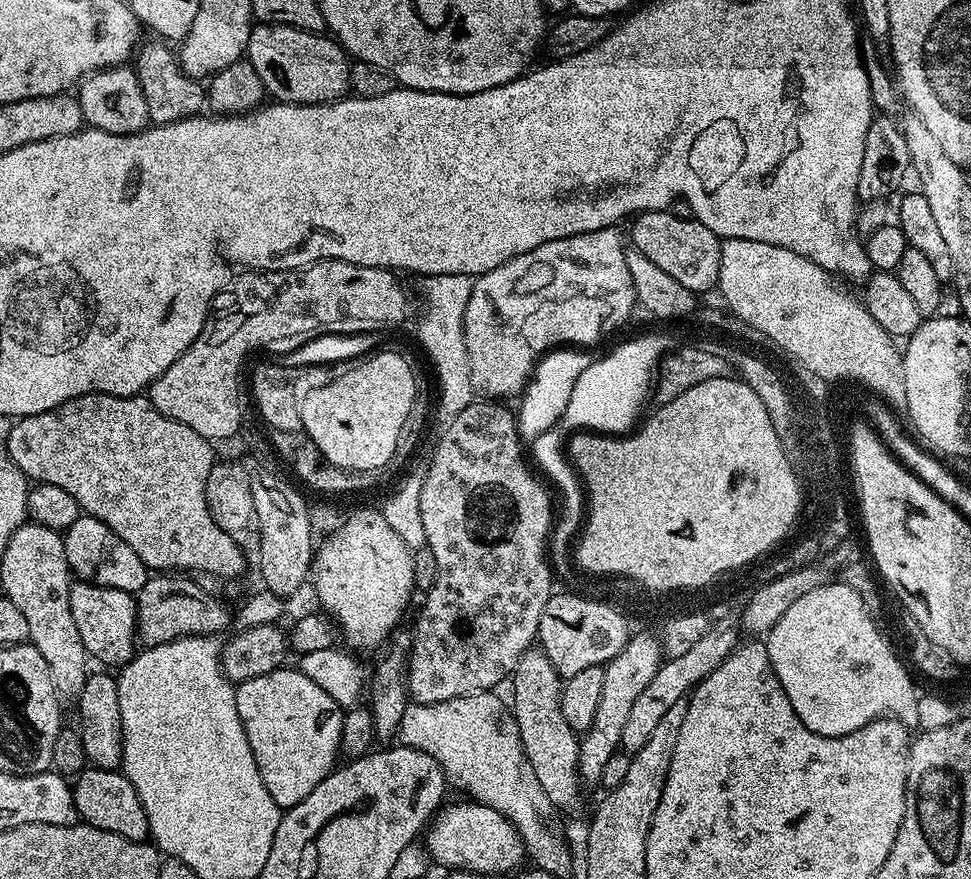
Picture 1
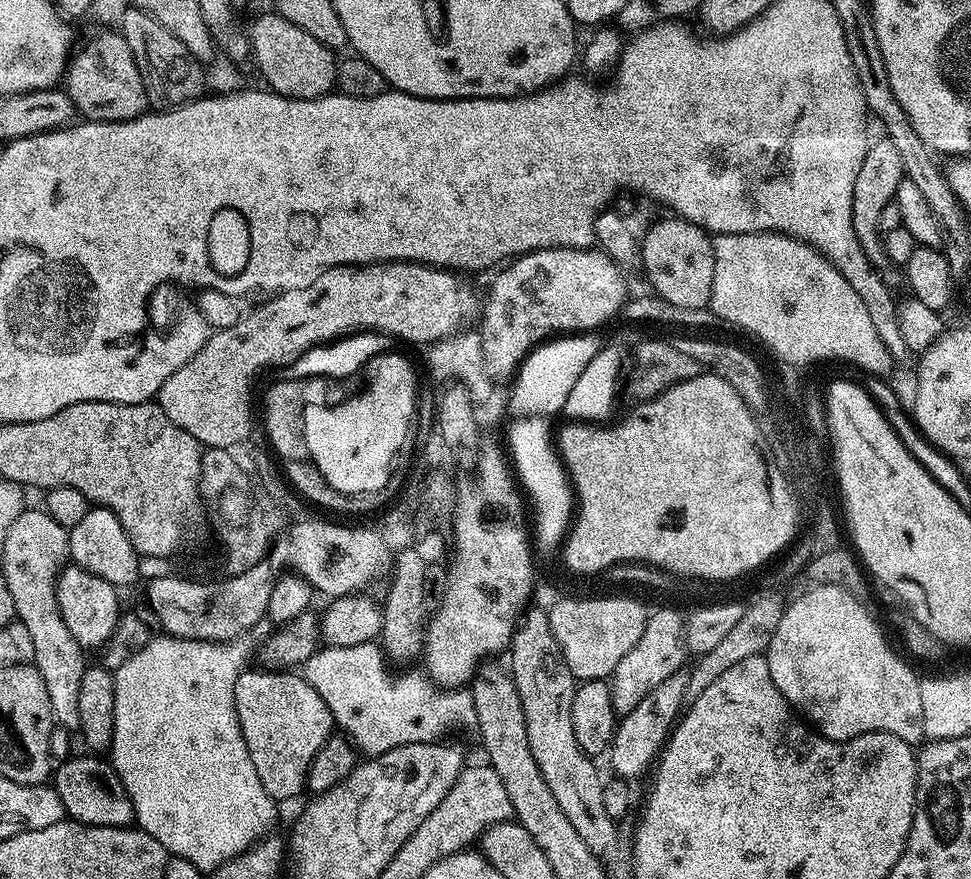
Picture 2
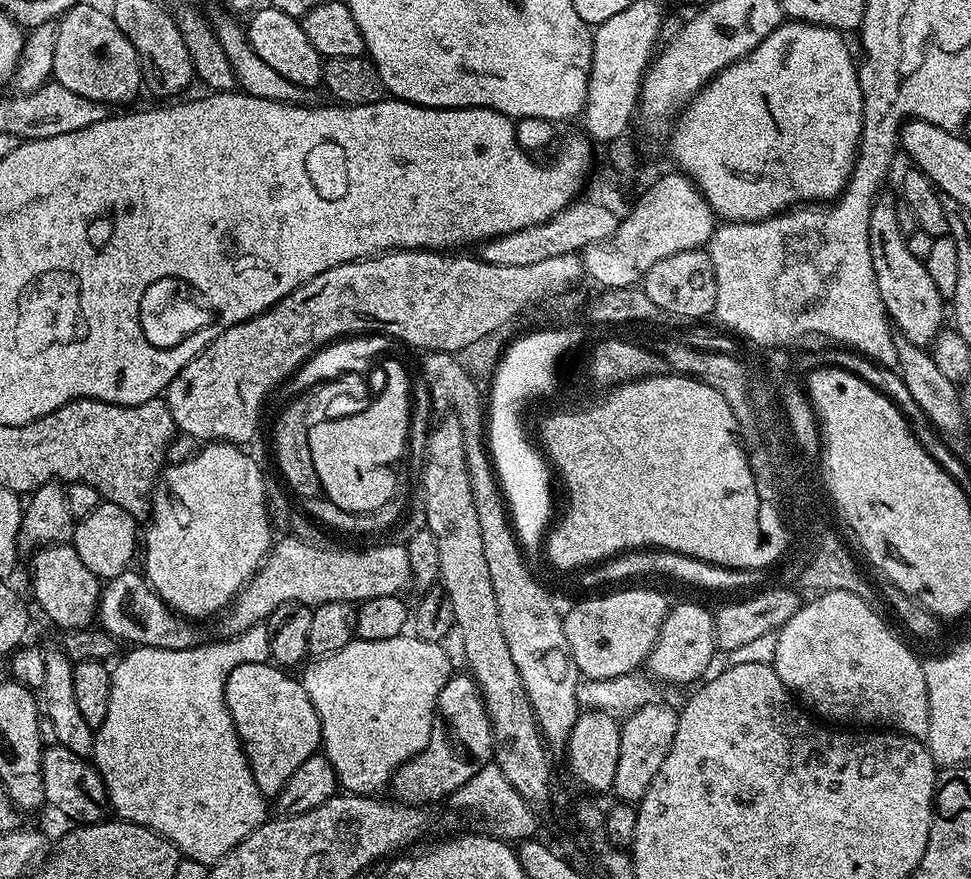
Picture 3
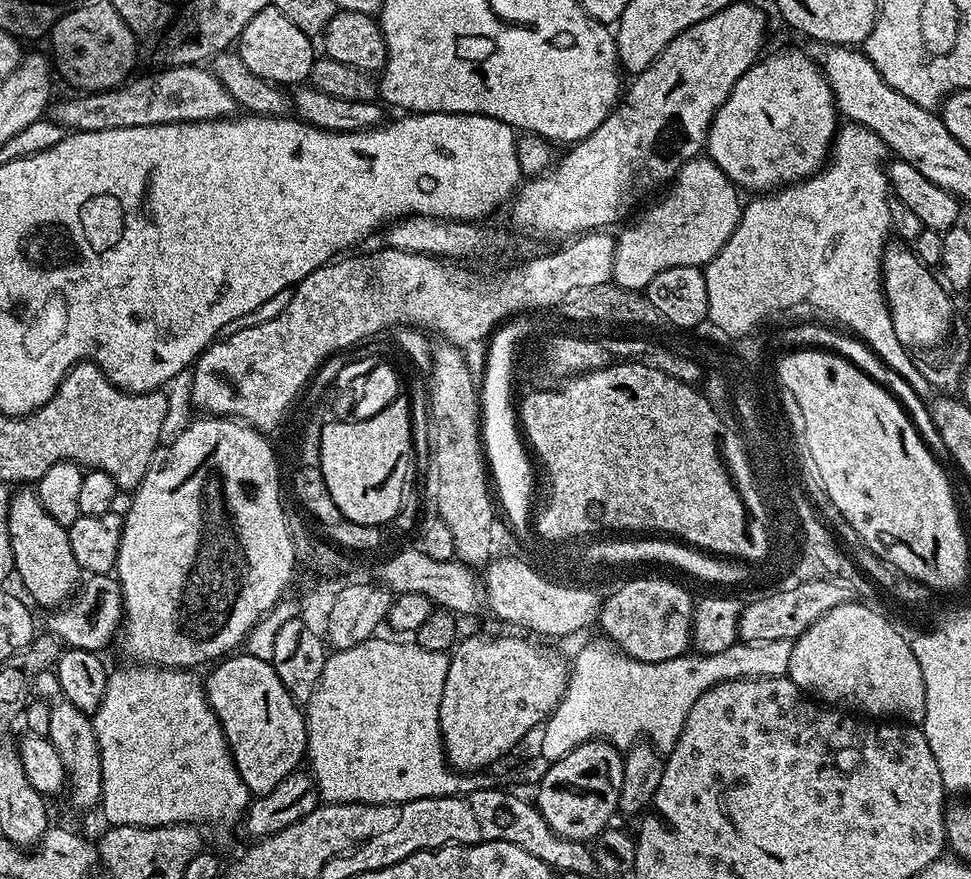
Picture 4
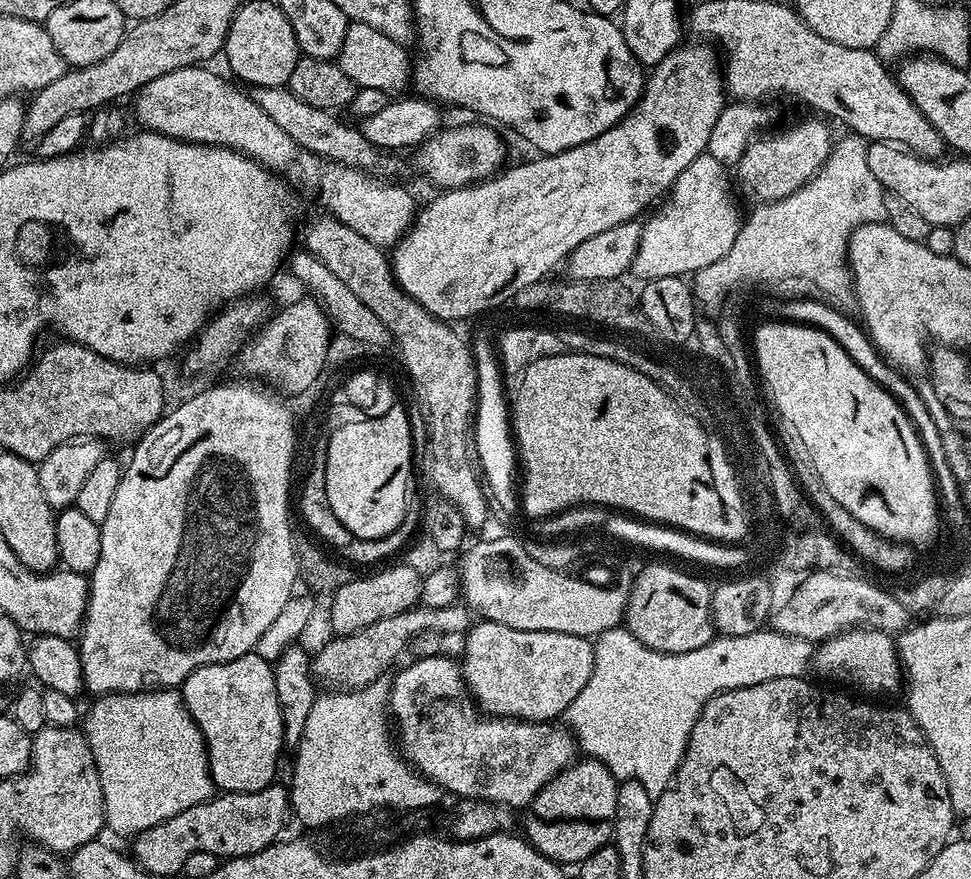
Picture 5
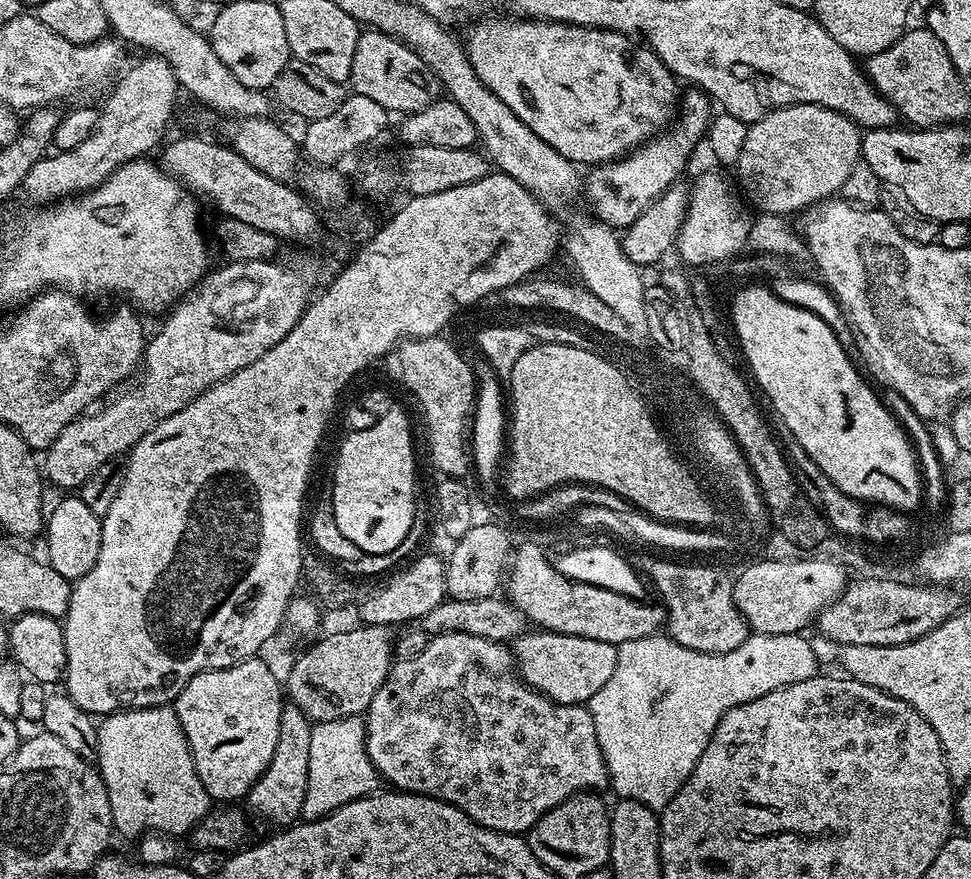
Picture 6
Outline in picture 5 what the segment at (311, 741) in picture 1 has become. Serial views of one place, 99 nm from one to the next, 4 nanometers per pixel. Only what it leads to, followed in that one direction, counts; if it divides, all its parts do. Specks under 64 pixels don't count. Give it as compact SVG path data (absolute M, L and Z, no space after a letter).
M250 651L245 656L234 658L225 664L211 664L210 666L202 666L198 670L194 670L188 677L184 679L182 685L182 695L184 697L184 705L190 710L190 714L194 718L194 722L198 726L198 730L204 736L204 742L208 745L208 765L211 768L212 781L220 792L257 792L263 788L267 788L269 784L277 779L276 767L280 764L280 751L286 748L284 743L284 723L282 722L282 710L278 702L278 690L276 689L276 673L273 665L269 661L264 660L255 651Z

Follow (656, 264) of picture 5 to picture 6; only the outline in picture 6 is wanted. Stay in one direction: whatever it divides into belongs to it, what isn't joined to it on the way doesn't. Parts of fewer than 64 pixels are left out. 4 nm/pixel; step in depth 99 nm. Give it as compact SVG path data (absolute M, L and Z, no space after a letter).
M714 172L702 173L689 189L687 213L674 243L676 253L694 268L735 257L737 250L745 249L752 229L754 218L745 207L739 191L724 177Z

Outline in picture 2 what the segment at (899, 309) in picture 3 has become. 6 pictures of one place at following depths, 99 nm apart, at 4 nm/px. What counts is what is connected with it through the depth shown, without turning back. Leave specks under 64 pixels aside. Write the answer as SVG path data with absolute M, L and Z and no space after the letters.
M886 138L873 139L866 150L866 158L862 158L862 167L858 170L858 178L854 181L852 225L866 258L877 270L884 270L884 267L889 267L890 264L890 257L884 245L880 227L882 214L886 210L886 206L895 201L898 186L904 179L906 177L902 166L902 157L899 156L898 149L894 147L894 142L890 142Z

